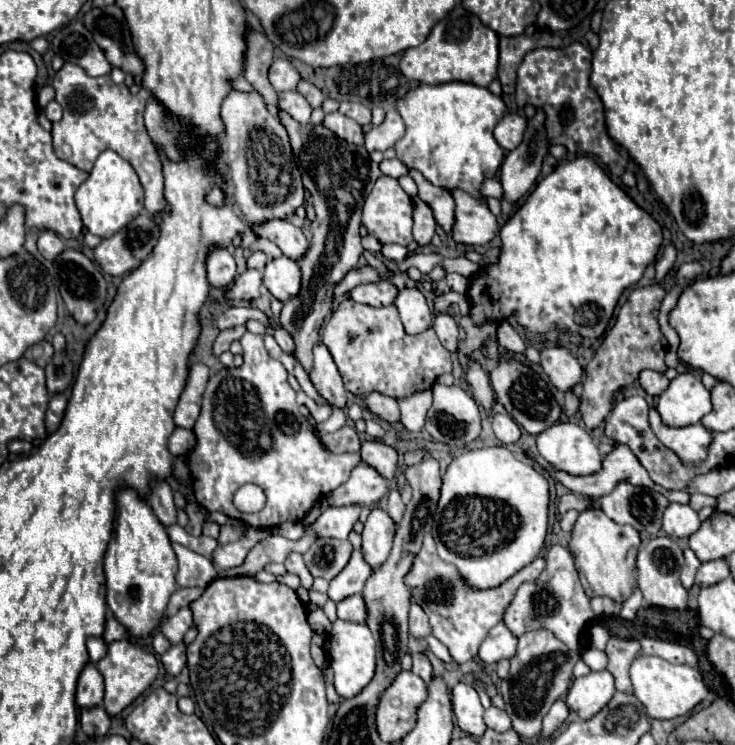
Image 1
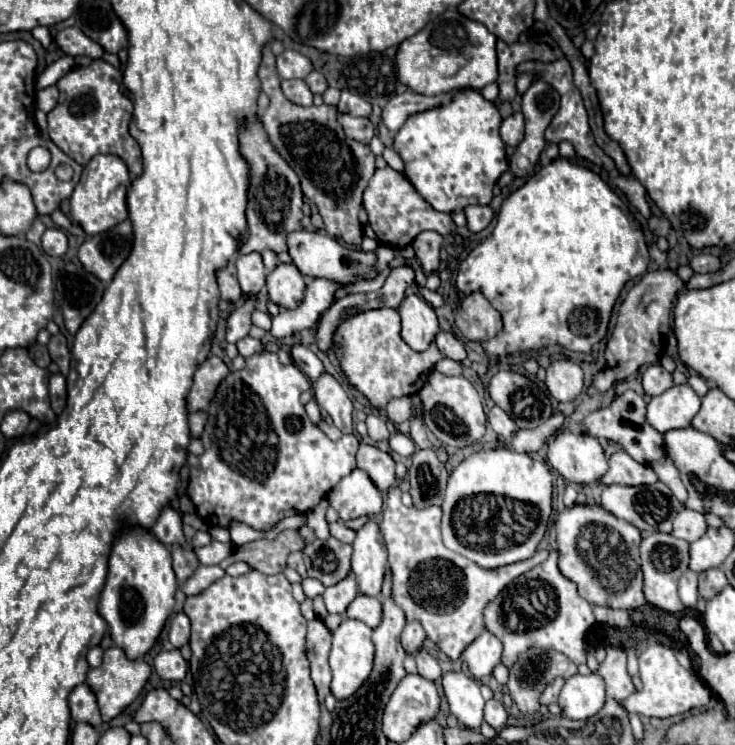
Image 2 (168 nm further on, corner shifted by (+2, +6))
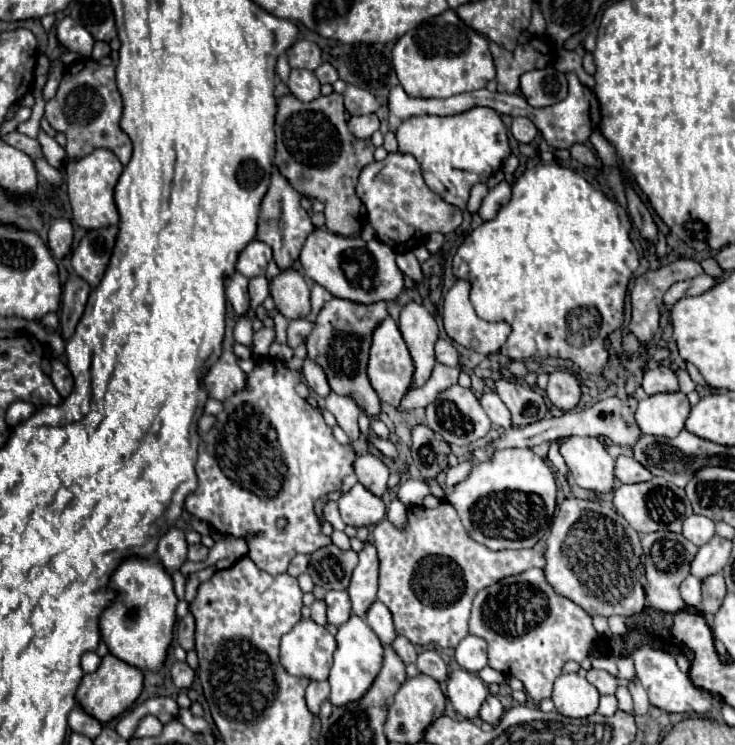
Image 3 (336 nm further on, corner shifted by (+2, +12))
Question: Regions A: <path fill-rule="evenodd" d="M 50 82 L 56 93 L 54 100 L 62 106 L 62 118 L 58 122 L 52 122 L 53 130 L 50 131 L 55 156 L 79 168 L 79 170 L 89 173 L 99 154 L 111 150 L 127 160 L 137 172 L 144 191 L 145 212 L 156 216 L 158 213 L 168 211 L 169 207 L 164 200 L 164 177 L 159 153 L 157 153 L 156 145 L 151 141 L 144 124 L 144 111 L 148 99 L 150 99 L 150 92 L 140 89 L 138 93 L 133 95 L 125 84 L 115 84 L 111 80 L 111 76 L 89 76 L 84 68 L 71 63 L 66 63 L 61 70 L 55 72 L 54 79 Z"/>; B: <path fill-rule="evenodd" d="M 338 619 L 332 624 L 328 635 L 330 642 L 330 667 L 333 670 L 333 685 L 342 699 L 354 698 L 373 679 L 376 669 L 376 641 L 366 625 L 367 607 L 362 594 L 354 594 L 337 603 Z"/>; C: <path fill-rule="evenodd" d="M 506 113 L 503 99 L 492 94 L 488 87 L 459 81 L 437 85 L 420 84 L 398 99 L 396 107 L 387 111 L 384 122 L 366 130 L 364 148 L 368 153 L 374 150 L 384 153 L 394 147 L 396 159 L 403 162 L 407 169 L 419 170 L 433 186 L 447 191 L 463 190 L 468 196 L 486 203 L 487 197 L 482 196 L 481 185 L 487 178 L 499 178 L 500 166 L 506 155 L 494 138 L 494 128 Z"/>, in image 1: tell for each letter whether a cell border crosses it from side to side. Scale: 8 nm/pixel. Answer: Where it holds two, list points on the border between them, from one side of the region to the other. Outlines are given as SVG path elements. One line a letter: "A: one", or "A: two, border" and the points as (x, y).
A: one
B: two, border (338, 619), (352, 621), (365, 624)
C: two, border (396, 107), (403, 122), (404, 130), (403, 134), (394, 144), (394, 147)

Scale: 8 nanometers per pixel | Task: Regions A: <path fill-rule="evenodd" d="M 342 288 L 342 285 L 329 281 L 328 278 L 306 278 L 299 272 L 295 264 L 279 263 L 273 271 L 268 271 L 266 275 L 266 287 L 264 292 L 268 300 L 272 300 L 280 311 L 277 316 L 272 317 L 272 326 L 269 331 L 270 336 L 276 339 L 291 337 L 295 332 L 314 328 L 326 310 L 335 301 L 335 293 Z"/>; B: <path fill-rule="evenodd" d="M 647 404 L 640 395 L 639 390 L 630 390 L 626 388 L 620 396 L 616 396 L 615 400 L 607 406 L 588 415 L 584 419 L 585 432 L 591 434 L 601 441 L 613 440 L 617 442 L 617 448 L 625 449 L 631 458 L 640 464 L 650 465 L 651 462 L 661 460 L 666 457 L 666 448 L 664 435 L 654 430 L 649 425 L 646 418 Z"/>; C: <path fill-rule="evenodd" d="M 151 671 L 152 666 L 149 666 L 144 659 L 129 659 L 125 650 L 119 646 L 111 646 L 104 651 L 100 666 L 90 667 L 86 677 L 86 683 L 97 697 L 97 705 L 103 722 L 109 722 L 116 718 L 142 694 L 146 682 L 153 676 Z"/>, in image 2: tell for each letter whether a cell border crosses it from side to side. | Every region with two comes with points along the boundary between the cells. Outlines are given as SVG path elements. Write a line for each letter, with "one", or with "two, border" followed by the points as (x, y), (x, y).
A: two, border (307, 278), (305, 280), (303, 297), (298, 304), (291, 308), (280, 307)
B: one
C: one

